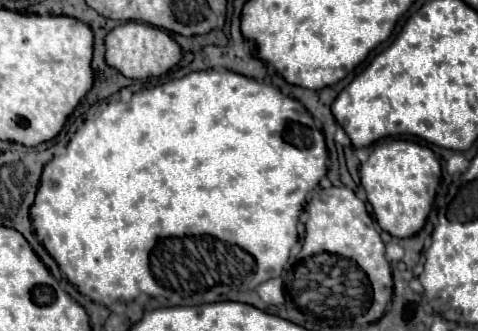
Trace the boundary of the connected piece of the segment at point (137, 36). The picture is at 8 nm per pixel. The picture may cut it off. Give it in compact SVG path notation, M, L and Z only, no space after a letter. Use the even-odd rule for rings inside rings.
M134 21L114 27L106 35L104 45L106 45L106 53L104 53L106 63L128 79L158 77L166 73L168 69L172 69L172 65L176 65L182 57L182 49L166 31L146 25L146 23L134 23ZM172 49L174 49L174 63L172 63Z

